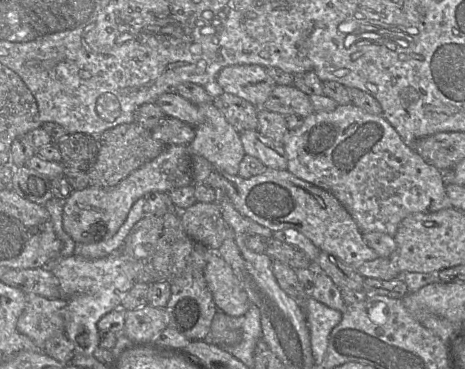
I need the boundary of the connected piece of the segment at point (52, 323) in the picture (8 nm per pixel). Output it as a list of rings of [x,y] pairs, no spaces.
[[[28,295],[26,306],[18,317],[18,332],[29,337],[42,350],[45,341],[65,333],[64,309],[66,299],[48,299]]]

